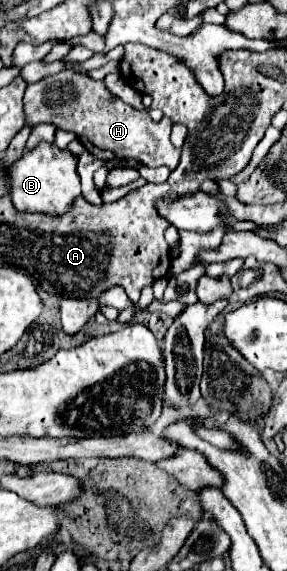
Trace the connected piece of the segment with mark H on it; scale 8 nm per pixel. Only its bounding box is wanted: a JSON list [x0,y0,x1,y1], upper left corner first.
[25,70,181,170]

